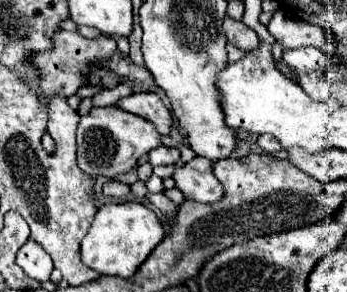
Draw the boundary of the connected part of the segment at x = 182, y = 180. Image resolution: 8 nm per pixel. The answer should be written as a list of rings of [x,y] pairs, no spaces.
[[[195,157],[173,173],[175,187],[185,195],[185,199],[199,203],[213,203],[223,197],[223,187],[213,175],[213,161]]]

